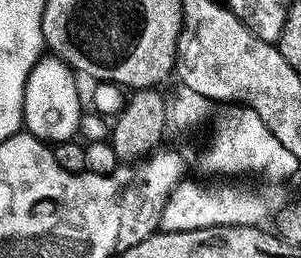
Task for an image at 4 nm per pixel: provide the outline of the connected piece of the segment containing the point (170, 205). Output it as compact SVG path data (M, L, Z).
M185 181L174 189L170 201L166 203L166 213L162 213L160 231L170 233L194 233L211 227L259 227L277 214L278 204L272 195L264 191L251 191L248 187L230 187L224 185L216 188L212 195L200 183Z

